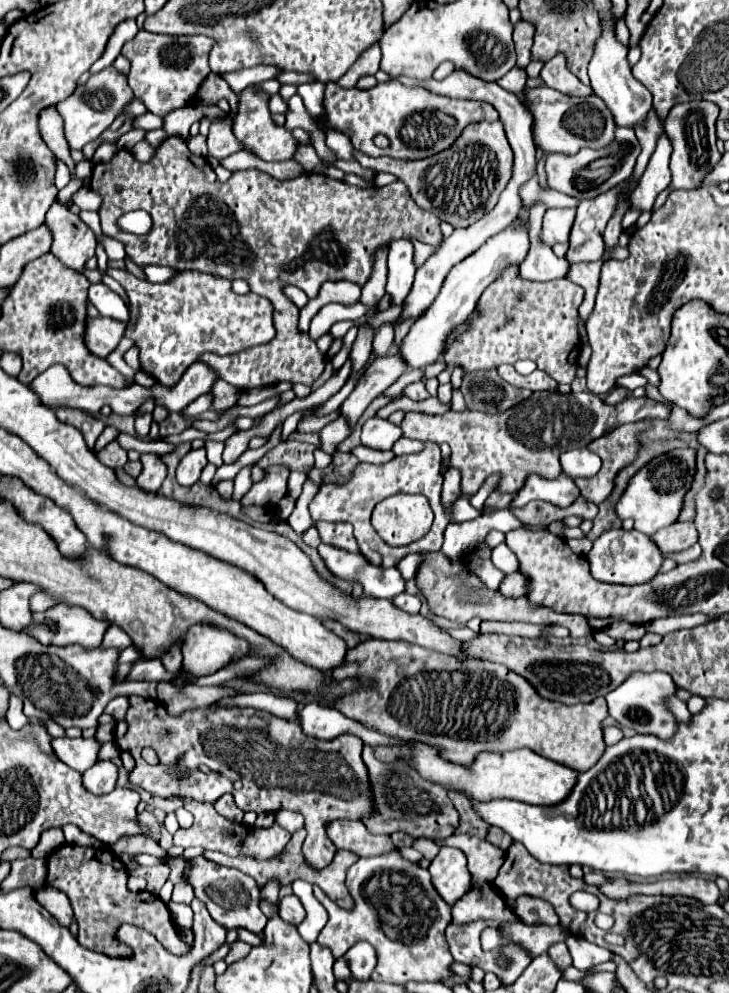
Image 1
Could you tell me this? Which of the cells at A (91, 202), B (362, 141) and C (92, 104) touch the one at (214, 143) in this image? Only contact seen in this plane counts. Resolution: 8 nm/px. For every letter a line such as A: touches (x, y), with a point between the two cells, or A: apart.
A: apart
B: apart
C: apart

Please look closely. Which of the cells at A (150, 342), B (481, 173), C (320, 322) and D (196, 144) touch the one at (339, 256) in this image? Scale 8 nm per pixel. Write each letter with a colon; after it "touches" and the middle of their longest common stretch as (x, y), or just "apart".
A: touches (255, 345)
B: touches (416, 202)
C: touches (310, 337)
D: touches (191, 151)

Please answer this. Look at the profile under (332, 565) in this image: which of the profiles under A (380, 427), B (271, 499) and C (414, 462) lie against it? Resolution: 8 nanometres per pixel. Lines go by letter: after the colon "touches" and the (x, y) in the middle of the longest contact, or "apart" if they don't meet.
A: apart
B: apart
C: touches (374, 563)

